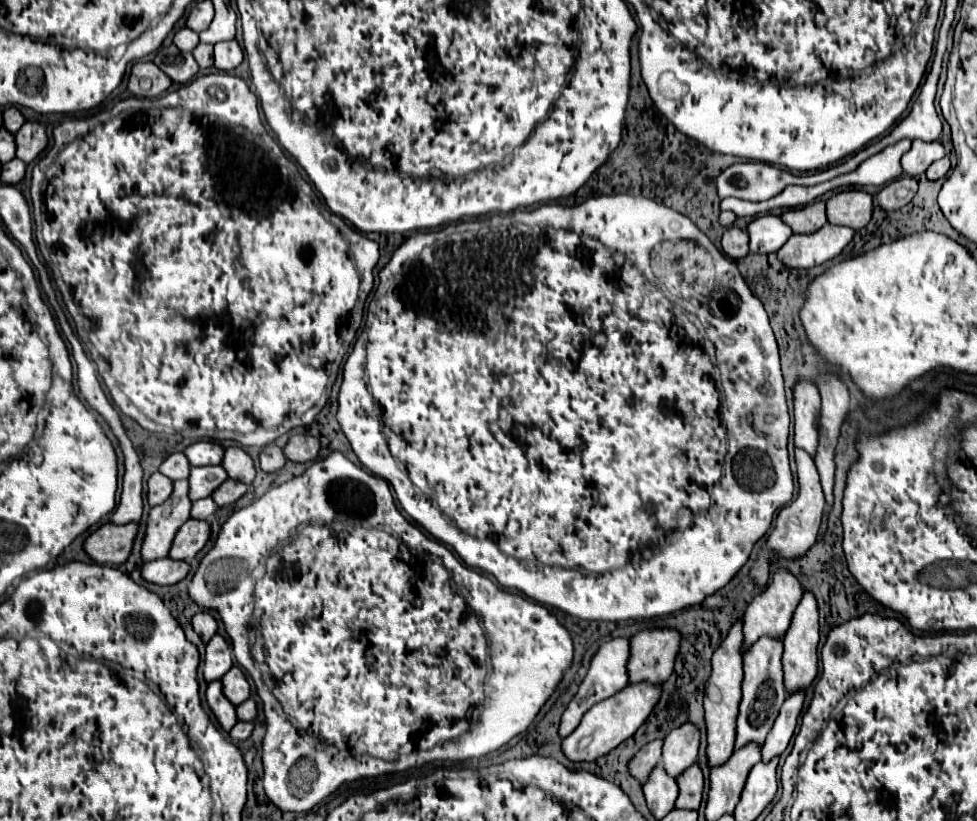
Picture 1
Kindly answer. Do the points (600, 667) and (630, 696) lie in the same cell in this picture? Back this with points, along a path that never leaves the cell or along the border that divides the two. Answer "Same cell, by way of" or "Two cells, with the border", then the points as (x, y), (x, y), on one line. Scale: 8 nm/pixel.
Two cells, with the border (562, 738), (568, 737), (579, 726), (583, 715), (591, 707), (622, 691), (628, 684)

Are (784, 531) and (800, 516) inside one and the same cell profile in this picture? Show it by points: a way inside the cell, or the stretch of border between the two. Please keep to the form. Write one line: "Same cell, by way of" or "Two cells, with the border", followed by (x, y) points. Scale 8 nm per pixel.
Same cell, by way of (784, 518)

